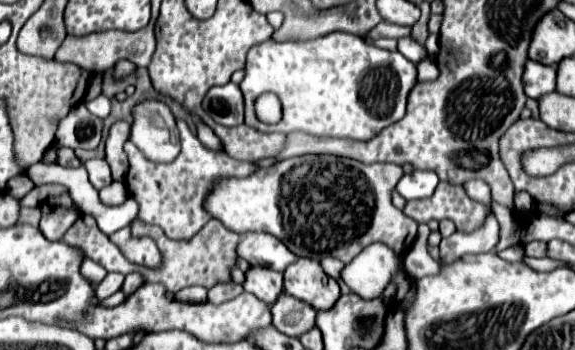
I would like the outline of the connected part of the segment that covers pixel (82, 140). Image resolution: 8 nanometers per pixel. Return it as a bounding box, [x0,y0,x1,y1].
[55,103,103,149]

